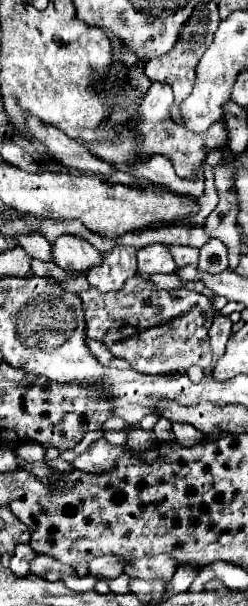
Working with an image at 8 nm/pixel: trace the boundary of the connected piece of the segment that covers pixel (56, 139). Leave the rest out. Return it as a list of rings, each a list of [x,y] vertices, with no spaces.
[[[37,119],[29,123],[29,131],[33,131],[37,139],[45,139],[45,145],[49,147],[49,151],[53,151],[53,157],[65,167],[79,169],[79,171],[91,171],[97,175],[111,175],[115,171],[115,165],[93,155],[87,149],[87,145],[61,135],[61,131],[49,131],[49,127],[41,127]]]

